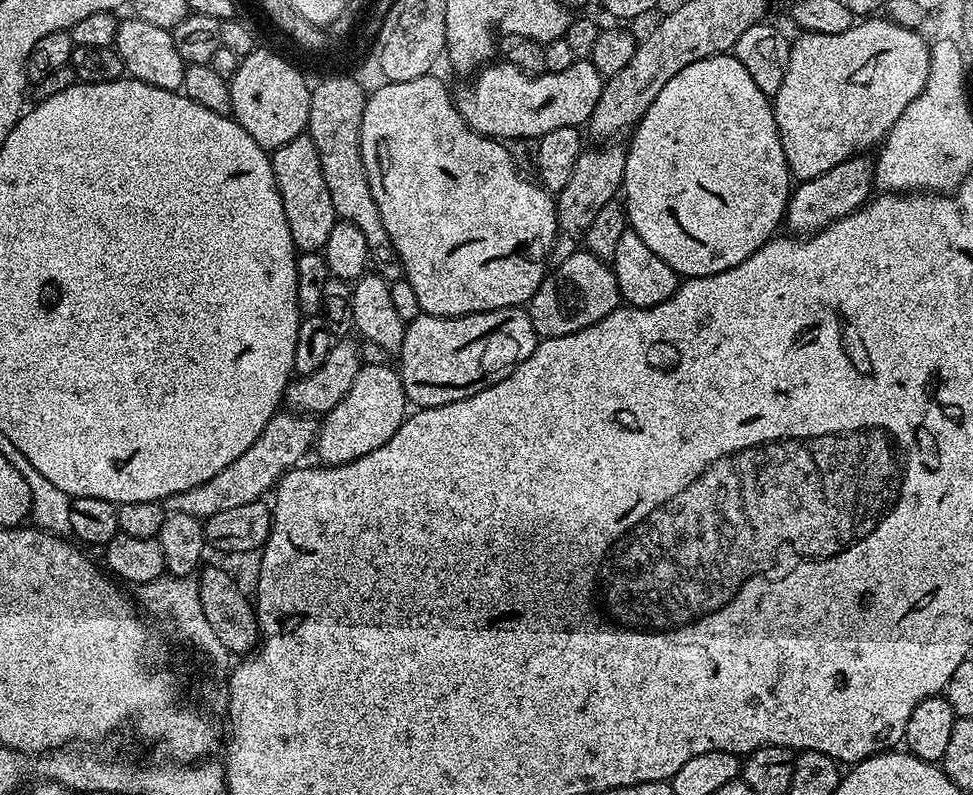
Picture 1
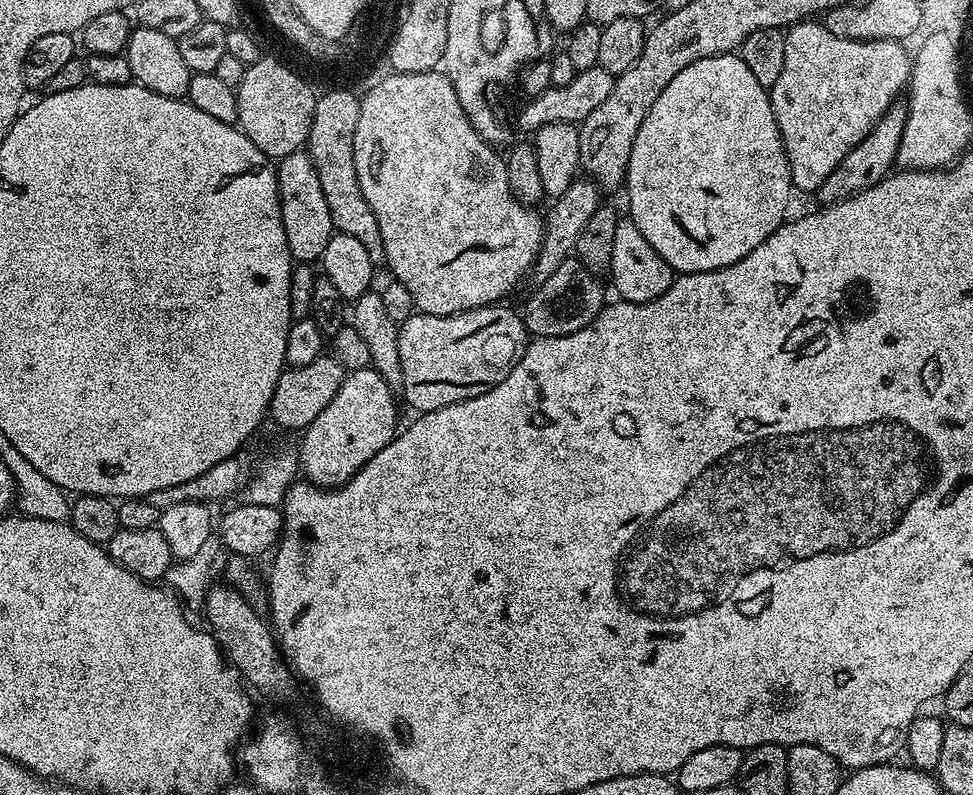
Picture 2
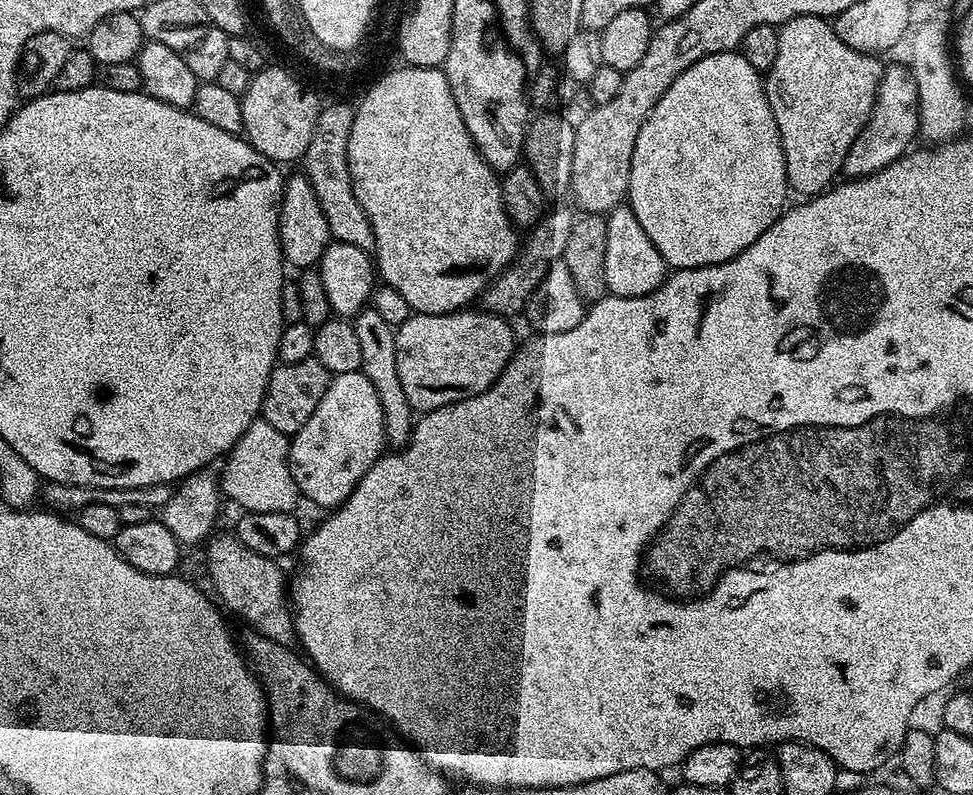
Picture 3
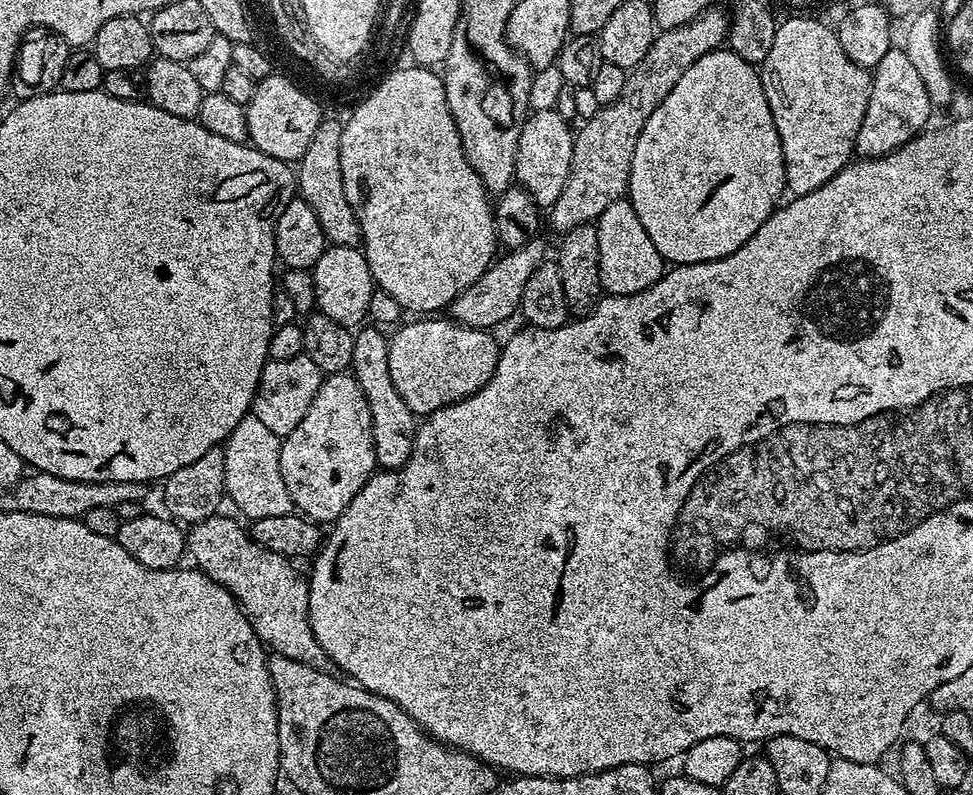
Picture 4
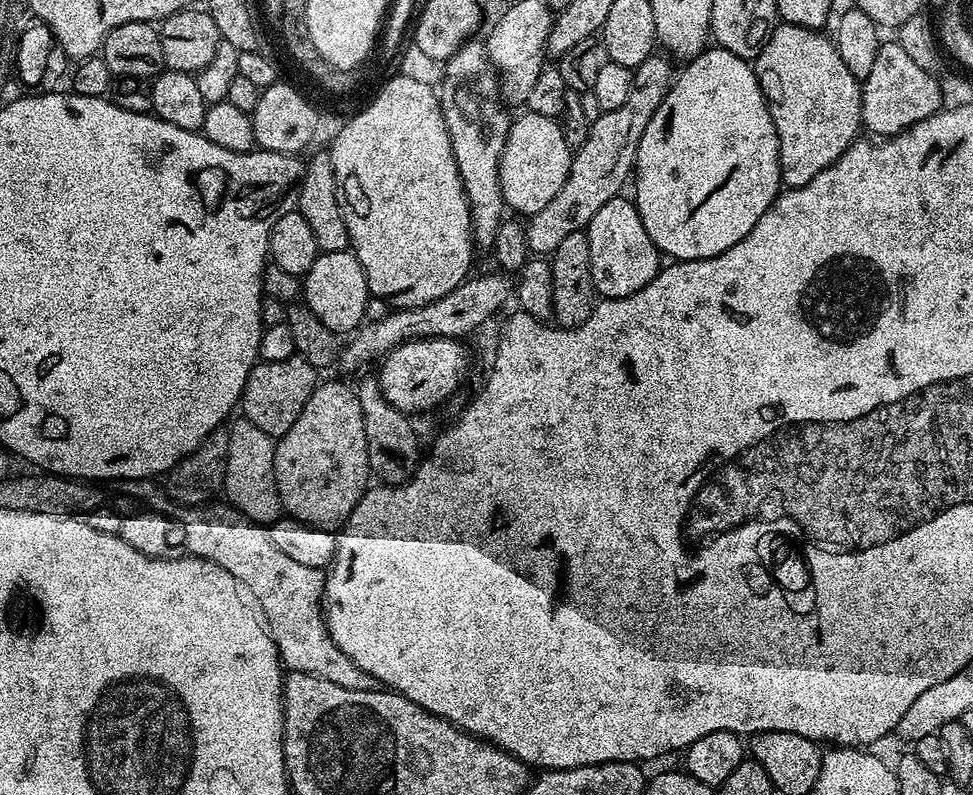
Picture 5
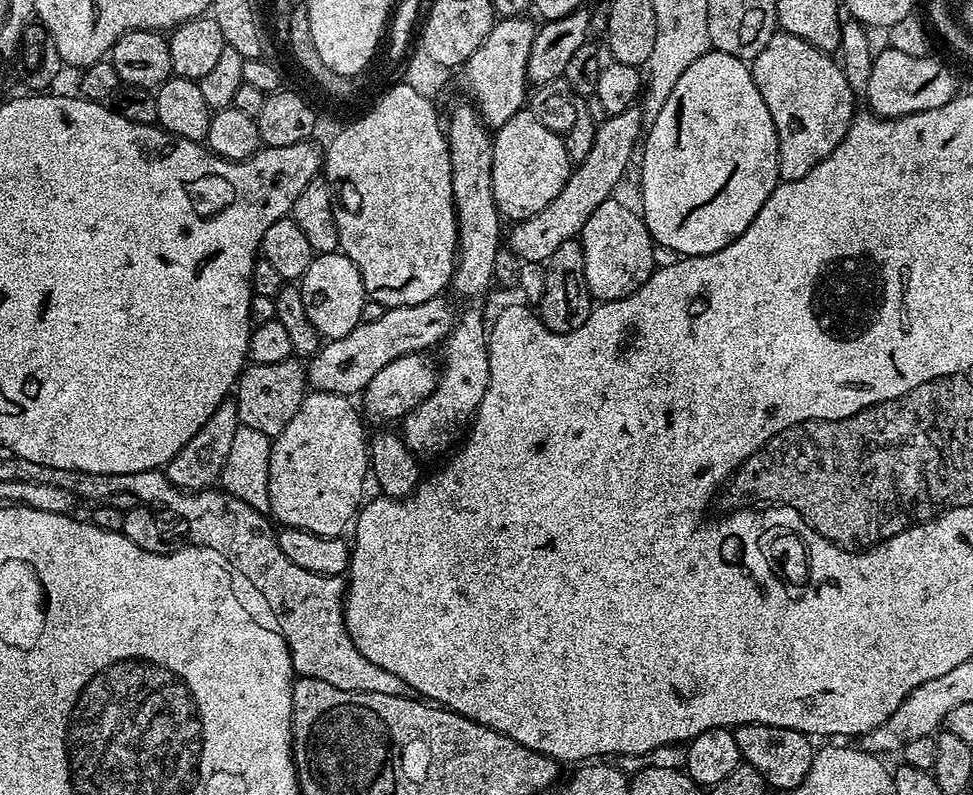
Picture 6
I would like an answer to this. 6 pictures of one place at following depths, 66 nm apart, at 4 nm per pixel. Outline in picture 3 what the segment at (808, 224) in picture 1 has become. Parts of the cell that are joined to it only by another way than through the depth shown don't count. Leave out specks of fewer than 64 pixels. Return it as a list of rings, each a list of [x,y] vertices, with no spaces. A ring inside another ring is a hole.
[[[900,62],[892,65],[889,63],[880,79],[870,118],[858,138],[854,138],[854,146],[850,146],[846,154],[843,175],[848,178],[873,176],[878,170],[890,166],[913,147],[912,139],[917,139],[919,130],[920,98],[911,67]]]

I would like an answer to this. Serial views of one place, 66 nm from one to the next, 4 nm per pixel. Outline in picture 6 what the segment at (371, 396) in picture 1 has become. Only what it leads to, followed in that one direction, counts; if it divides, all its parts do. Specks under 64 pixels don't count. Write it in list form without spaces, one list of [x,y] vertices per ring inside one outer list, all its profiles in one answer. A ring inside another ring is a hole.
[[[309,391],[298,414],[286,422],[286,430],[271,441],[268,512],[277,525],[319,536],[338,536],[345,531],[343,528],[347,524],[349,527],[355,521],[365,499],[364,483],[370,480],[370,457],[369,441],[366,436],[364,440],[364,424],[360,421],[361,413],[358,408],[356,413],[352,403],[349,397],[333,392]]]

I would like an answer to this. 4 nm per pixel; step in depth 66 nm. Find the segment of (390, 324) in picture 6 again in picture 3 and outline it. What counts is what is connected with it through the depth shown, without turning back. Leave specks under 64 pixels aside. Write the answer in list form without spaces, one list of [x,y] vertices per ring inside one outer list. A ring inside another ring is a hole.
[[[556,208],[553,212],[551,209],[547,214],[541,216],[540,221],[531,228],[527,233],[528,241],[525,244],[523,241],[522,251],[516,259],[484,289],[482,308],[485,313],[505,318],[519,317],[523,313],[530,294],[534,294],[534,290],[538,290],[542,278],[546,278],[546,270],[550,270],[552,263],[563,257],[566,242],[570,238],[570,230],[576,221],[573,209],[569,208]]]

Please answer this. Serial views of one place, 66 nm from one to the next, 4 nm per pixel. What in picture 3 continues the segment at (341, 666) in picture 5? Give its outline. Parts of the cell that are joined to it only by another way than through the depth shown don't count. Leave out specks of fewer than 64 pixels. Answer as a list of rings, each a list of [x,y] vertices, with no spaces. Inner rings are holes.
[[[213,535],[207,541],[208,576],[216,587],[215,595],[225,600],[238,615],[249,624],[257,636],[265,636],[279,644],[291,645],[294,640],[290,592],[286,587],[286,576],[277,561],[250,550],[235,535]]]

